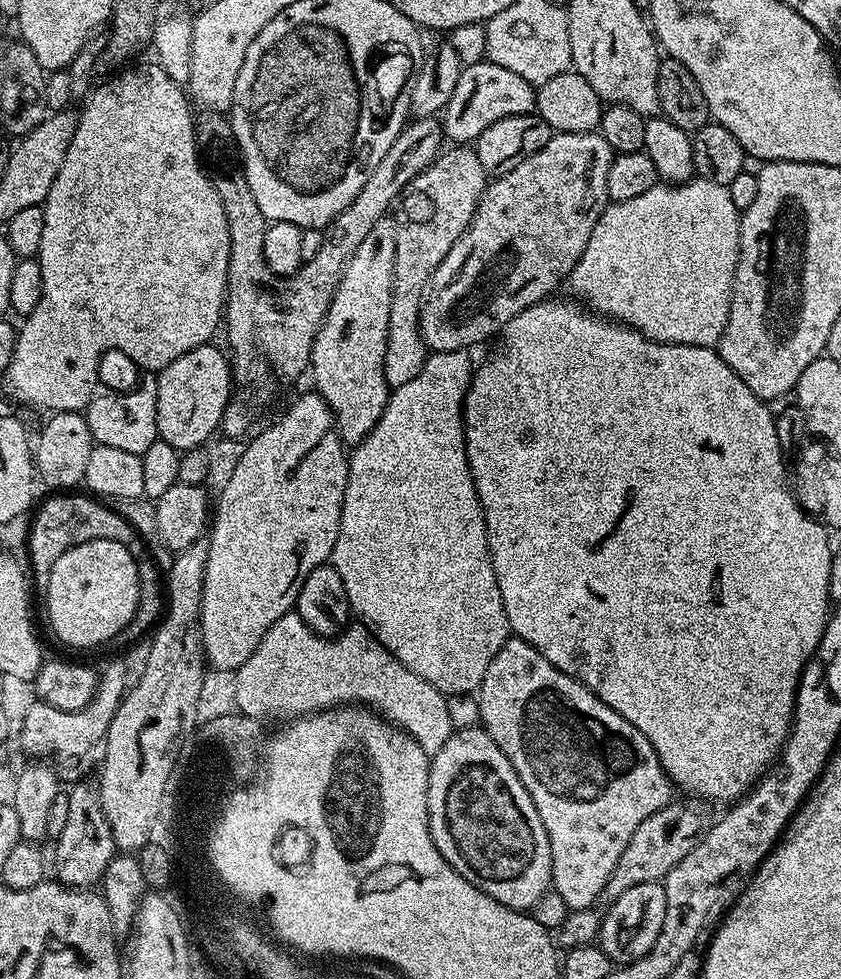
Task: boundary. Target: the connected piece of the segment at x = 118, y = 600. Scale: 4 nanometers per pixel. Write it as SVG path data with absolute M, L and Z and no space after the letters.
M91 540L66 550L62 554L62 558L58 558L58 562L54 562L54 566L48 572L46 587L48 587L48 620L52 623L52 632L62 643L69 644L72 648L96 648L99 644L106 643L107 640L109 642L115 641L117 634L130 622L130 618L134 618L136 607L140 601L140 579L135 558L130 554L127 544L119 544L109 540Z

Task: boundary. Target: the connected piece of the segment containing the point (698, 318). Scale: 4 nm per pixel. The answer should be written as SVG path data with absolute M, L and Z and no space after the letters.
M693 178L682 184L670 184L665 182L657 182L650 190L646 190L646 194L638 194L638 198L626 198L626 202L612 202L605 208L603 214L598 218L598 222L594 226L594 234L590 234L590 242L586 242L586 250L582 250L582 258L578 258L578 262L574 266L574 270L569 274L566 281L567 287L572 287L572 292L577 301L583 302L593 313L599 314L605 318L611 318L619 323L628 325L629 328L635 328L646 338L657 340L659 344L689 344L690 346L698 346L699 348L715 349L722 338L722 330L726 326L726 318L730 314L730 302L732 301L732 284L736 280L736 263L740 257L740 218L741 212L734 206L734 201L730 199L727 187L718 182L710 182L709 180L701 180Z

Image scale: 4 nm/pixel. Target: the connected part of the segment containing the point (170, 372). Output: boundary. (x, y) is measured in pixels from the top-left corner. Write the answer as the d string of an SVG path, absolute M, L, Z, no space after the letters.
M209 342L182 354L182 358L174 358L174 362L166 365L155 377L156 431L159 439L165 440L167 444L178 450L207 445L209 443L207 440L220 428L228 401L233 399L234 372L230 367L229 357L225 353L223 356L214 345L215 343Z

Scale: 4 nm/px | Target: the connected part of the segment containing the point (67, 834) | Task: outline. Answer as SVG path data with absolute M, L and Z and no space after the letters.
M95 783L76 784L66 792L70 807L66 810L66 826L62 834L55 837L56 876L55 879L67 888L91 889L99 885L104 878L106 866L110 866L118 849L110 834L106 814L102 814L100 790Z

